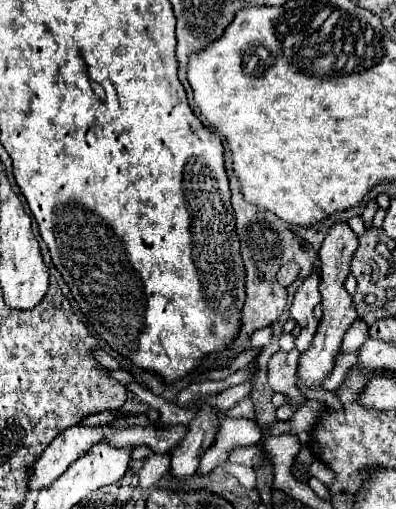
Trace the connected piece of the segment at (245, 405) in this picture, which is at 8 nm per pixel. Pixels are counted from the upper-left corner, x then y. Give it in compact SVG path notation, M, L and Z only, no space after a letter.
M244 396L234 408L224 412L226 416L244 416L244 418L254 418L254 406L252 406L252 398Z

